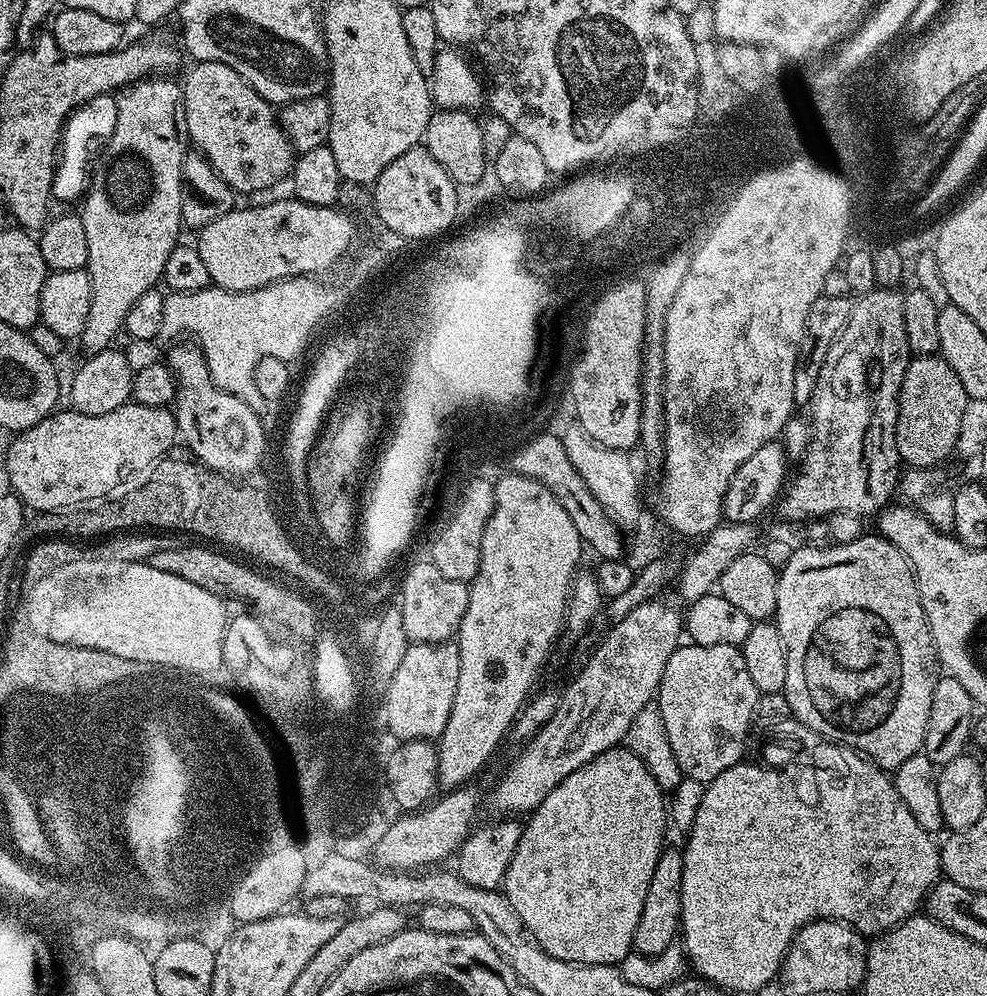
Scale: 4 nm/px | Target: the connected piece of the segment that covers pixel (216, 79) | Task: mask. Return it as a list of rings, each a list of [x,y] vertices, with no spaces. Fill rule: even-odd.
[[[205,60],[191,66],[193,68],[182,79],[189,141],[208,159],[214,171],[232,187],[233,193],[264,192],[267,188],[274,187],[283,176],[285,179],[292,171],[294,149],[280,127],[277,109],[263,100],[238,73],[230,70],[230,66]]]

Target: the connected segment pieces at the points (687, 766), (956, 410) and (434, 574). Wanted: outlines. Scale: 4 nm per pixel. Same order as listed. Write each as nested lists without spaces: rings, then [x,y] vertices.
[[[688,642],[670,654],[670,662],[666,662],[660,676],[658,703],[662,710],[662,722],[666,722],[666,734],[670,734],[674,758],[678,758],[678,766],[687,779],[697,780],[707,786],[714,778],[718,778],[718,774],[722,774],[722,770],[730,770],[730,766],[745,759],[744,743],[748,740],[752,716],[757,715],[756,702],[760,694],[746,670],[743,651],[735,644],[702,646]]]
[[[936,354],[913,357],[903,375],[896,411],[895,445],[901,461],[911,468],[932,468],[952,456],[968,402],[958,374],[943,357]]]
[[[431,562],[412,564],[404,572],[404,581],[400,584],[400,604],[398,611],[402,614],[405,632],[413,644],[443,644],[451,641],[459,633],[460,623],[466,614],[468,605],[468,584],[462,580],[445,578]]]

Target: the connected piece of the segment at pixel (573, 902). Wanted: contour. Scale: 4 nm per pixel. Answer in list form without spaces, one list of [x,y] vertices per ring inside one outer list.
[[[617,746],[598,754],[586,766],[574,770],[527,817],[523,825],[524,833],[518,842],[518,850],[514,850],[514,858],[504,875],[502,891],[507,896],[510,906],[518,914],[524,927],[528,929],[529,936],[540,945],[546,954],[559,960],[574,962],[575,964],[615,964],[619,965],[633,951],[632,939],[634,930],[638,926],[638,917],[642,915],[642,902],[646,902],[646,889],[650,887],[650,878],[654,875],[654,865],[658,863],[660,853],[666,847],[664,841],[664,820],[666,824],[666,796],[660,791],[658,782],[650,778],[650,770],[642,766],[642,758],[638,758],[629,748]]]

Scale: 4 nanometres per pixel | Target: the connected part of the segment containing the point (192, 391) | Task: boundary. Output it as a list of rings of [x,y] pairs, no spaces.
[[[176,342],[166,357],[168,369],[176,379],[176,399],[174,401],[174,415],[176,430],[181,441],[188,443],[187,451],[204,467],[224,478],[233,476],[251,477],[260,468],[264,460],[264,428],[260,425],[261,413],[250,410],[246,402],[234,398],[234,394],[224,392],[216,387],[210,378],[210,370],[206,366],[206,358],[202,354],[200,345],[195,342]]]

